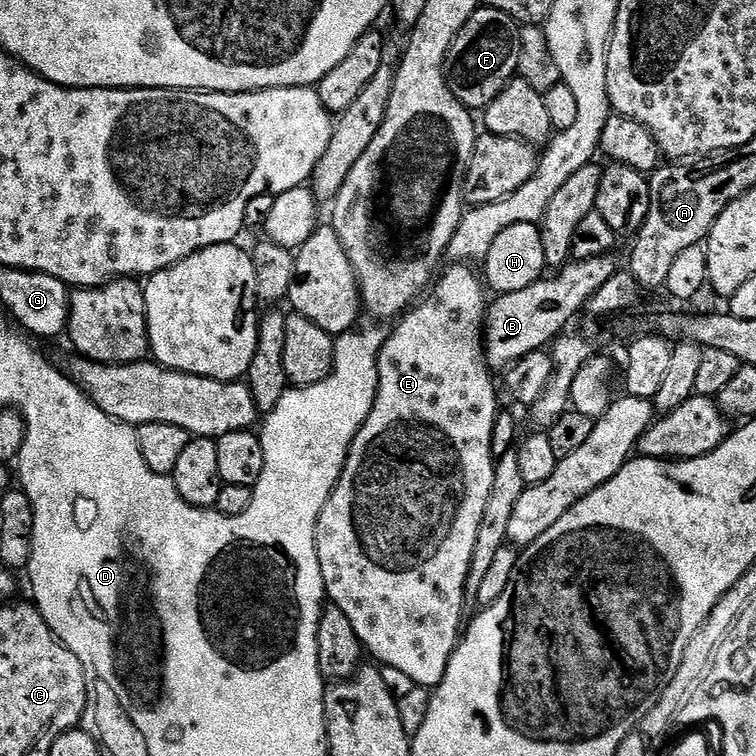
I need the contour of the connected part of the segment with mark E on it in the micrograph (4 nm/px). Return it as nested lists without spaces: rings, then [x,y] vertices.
[[[456,262],[451,266],[453,268],[443,269],[444,277],[442,272],[431,291],[415,307],[399,317],[400,325],[393,332],[387,333],[380,351],[380,360],[376,364],[380,375],[376,401],[366,422],[360,427],[360,433],[354,438],[352,449],[348,451],[348,461],[344,463],[340,480],[336,483],[336,489],[330,494],[316,523],[316,549],[318,562],[322,566],[327,599],[336,604],[338,610],[346,614],[346,618],[350,618],[350,626],[354,626],[354,634],[358,634],[371,659],[373,656],[374,659],[381,660],[376,662],[385,668],[404,671],[417,686],[421,689],[428,688],[427,690],[435,689],[436,685],[442,682],[450,658],[462,636],[462,625],[465,623],[464,603],[466,603],[464,591],[470,574],[474,542],[478,542],[478,526],[482,522],[482,514],[490,498],[490,486],[494,486],[496,469],[496,460],[492,454],[492,435],[498,411],[496,384],[492,381],[493,373],[486,363],[482,347],[482,333],[486,323],[486,299],[484,300],[486,288],[477,269],[476,272],[472,269],[475,267],[464,262]]]

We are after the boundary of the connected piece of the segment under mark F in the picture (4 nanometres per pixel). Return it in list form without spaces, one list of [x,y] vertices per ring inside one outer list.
[[[482,6],[462,26],[458,38],[450,46],[444,60],[444,70],[454,98],[461,100],[470,110],[487,108],[494,98],[518,73],[521,25],[502,10]]]

